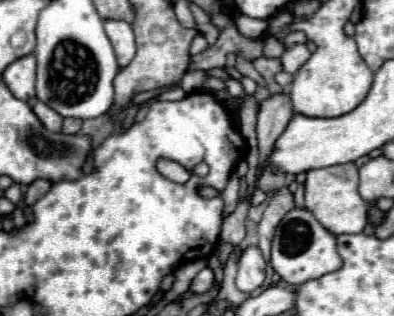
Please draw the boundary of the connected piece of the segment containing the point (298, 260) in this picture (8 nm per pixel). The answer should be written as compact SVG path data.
M292 209L284 215L280 225L276 227L276 235L272 241L272 259L274 271L290 285L302 285L310 279L318 279L326 273L340 269L340 255L336 251L336 237L330 231L324 231L316 217L308 209Z

